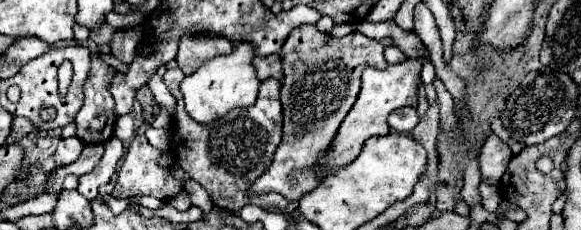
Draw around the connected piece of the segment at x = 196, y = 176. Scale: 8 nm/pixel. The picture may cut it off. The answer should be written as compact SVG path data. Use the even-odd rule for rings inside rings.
M178 67L166 69L164 73L164 83L176 99L176 113L172 123L172 151L178 157L178 165L186 171L190 179L198 181L208 191L212 203L222 209L238 213L244 205L253 203L264 211L284 213L288 203L284 203L282 195L262 195L260 199L248 199L248 195L244 195L244 191L248 191L252 181L270 167L272 155L282 137L280 83L274 79L260 83L258 99L254 105L236 107L224 117L204 125L204 123L196 123L184 109L184 101L178 89L182 79L184 73Z

